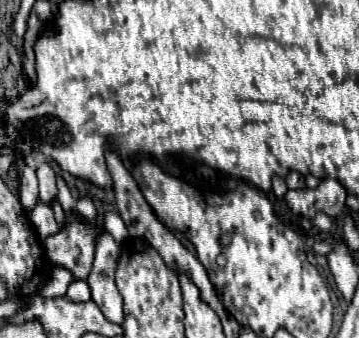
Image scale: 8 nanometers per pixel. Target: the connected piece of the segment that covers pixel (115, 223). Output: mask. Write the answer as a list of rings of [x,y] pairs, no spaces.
[[[107,212],[105,214],[105,230],[121,244],[129,234],[127,234],[127,228],[125,228],[125,222],[123,218],[117,214],[117,212]]]

